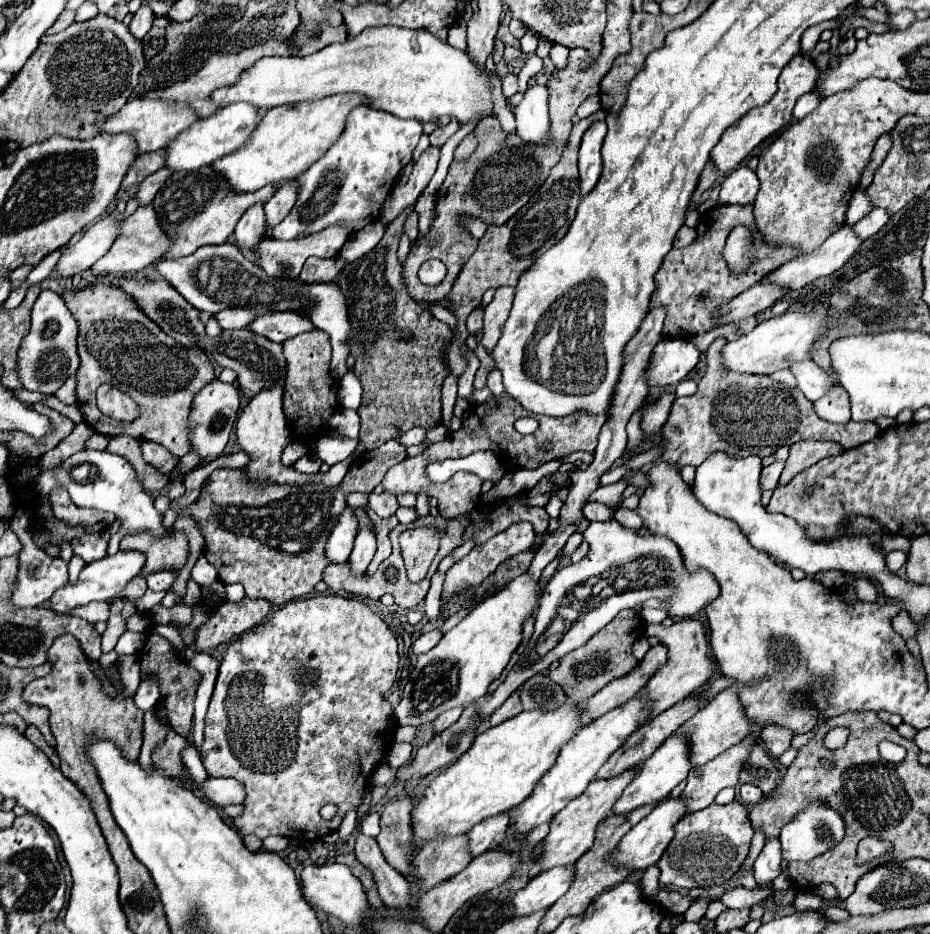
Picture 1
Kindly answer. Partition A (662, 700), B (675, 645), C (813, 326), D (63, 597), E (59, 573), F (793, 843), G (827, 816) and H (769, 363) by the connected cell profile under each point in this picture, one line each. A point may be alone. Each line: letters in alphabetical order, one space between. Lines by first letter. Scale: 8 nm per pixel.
A B
C H
D
E
F G

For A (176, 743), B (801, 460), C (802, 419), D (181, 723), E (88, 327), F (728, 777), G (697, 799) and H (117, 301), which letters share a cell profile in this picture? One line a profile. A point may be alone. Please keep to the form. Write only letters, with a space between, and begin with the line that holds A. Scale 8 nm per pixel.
A
B
C
D
E H
F G

